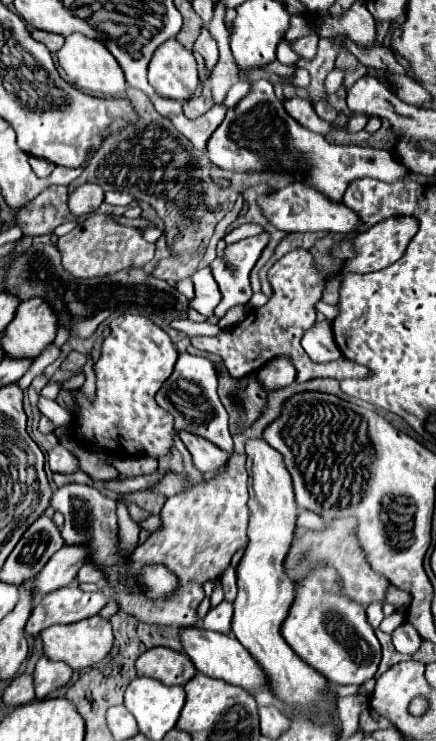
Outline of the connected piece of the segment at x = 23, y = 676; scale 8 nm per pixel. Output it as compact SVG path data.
M20 673L6 687L4 703L18 707L18 705L34 701L34 695L36 695L34 693L34 677L30 673Z

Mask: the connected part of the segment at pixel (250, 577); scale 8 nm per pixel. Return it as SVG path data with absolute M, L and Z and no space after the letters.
M250 439L246 443L246 455L252 463L250 469L250 523L248 523L248 545L236 567L238 579L238 597L234 601L232 633L234 637L256 657L266 675L270 677L272 693L292 705L296 711L304 713L318 701L330 701L328 681L308 667L280 635L280 625L288 615L288 609L294 601L294 583L286 575L284 559L290 549L298 505L294 501L292 477L284 469L280 453L272 449L262 439Z

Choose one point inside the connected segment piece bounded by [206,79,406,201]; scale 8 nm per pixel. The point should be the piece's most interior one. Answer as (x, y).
(257, 133)

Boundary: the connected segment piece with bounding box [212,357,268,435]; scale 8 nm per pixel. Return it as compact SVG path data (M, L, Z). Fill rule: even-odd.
M214 357L214 359L216 361L212 361L212 363L220 375L218 377L218 395L220 395L222 405L230 413L230 433L238 435L238 433L246 431L256 419L260 419L262 411L266 409L268 397L262 391L262 387L258 385L256 375L250 377L250 383L244 391L238 391L236 379L228 377L224 363L218 357Z

